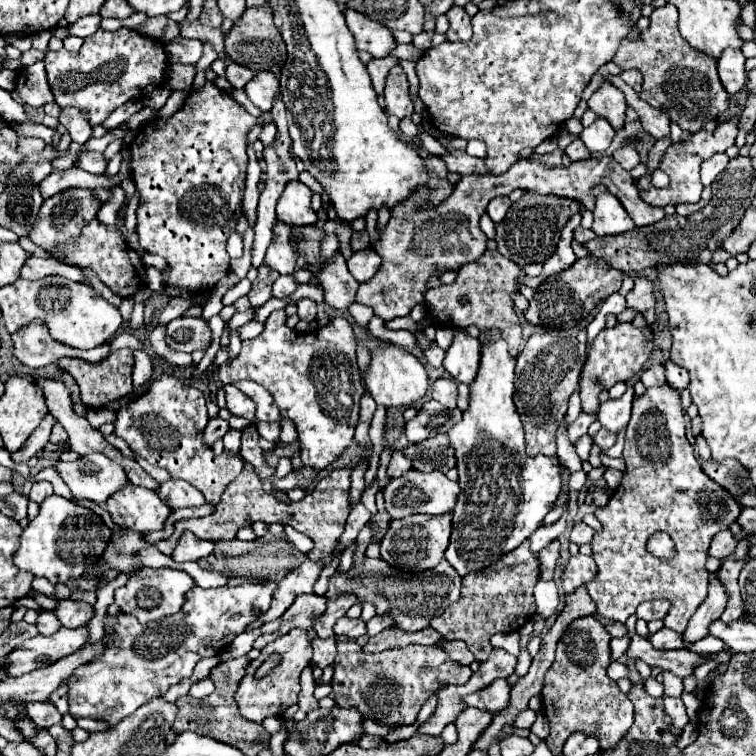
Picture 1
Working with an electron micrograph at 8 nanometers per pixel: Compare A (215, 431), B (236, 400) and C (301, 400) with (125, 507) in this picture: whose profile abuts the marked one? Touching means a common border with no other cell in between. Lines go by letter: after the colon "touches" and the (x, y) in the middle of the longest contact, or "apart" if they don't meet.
A: apart
B: apart
C: apart

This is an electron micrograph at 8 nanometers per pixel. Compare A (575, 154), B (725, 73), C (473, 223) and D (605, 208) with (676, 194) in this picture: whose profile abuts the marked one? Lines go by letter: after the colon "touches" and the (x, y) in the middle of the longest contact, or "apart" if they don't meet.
A: apart
B: apart
C: touches (648, 202)
D: apart

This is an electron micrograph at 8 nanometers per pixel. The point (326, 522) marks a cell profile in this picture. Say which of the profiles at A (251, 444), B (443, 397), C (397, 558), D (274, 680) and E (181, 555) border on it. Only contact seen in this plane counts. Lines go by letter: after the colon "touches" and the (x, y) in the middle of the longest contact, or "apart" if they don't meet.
A: touches (254, 470)
B: apart
C: apart
D: apart
E: touches (193, 534)

